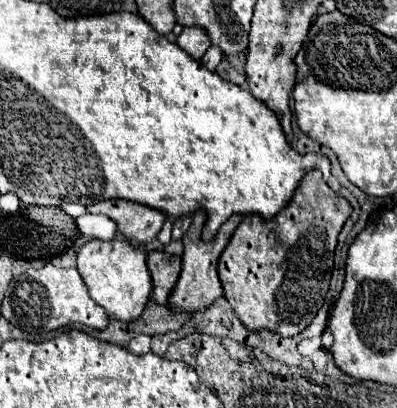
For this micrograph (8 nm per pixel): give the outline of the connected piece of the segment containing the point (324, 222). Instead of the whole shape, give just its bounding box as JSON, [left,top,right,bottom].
[218,169,352,337]

